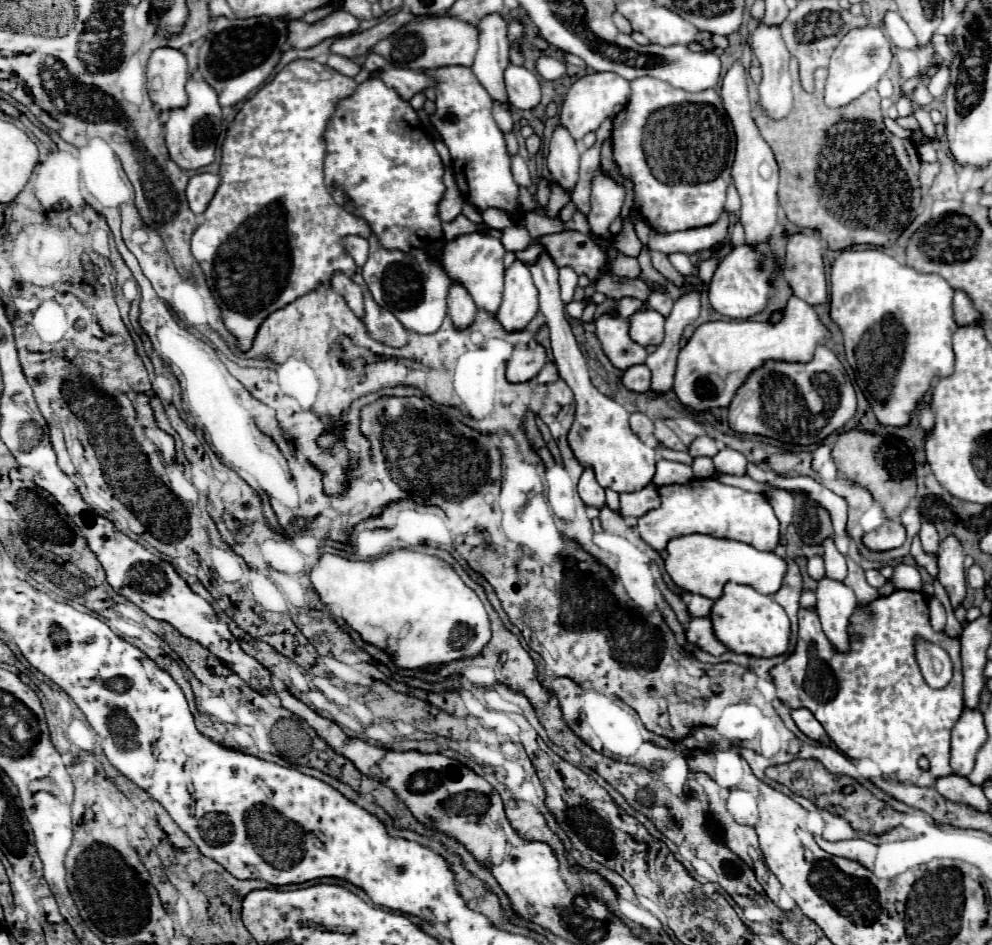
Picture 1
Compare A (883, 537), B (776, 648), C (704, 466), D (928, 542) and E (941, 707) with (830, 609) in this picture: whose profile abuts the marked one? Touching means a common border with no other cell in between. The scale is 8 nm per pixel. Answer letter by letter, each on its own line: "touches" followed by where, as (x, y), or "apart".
A: apart
B: apart
C: apart
D: apart
E: touches (826, 636)

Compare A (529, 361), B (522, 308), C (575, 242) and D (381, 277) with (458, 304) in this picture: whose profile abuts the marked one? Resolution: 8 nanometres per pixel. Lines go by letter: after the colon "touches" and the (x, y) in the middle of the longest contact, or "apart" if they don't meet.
A: apart
B: apart
C: apart
D: touches (446, 300)

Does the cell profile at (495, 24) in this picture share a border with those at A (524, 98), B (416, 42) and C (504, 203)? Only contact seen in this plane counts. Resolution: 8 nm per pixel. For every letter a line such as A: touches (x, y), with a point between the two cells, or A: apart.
A: touches (504, 83)
B: touches (477, 47)
C: touches (481, 84)

